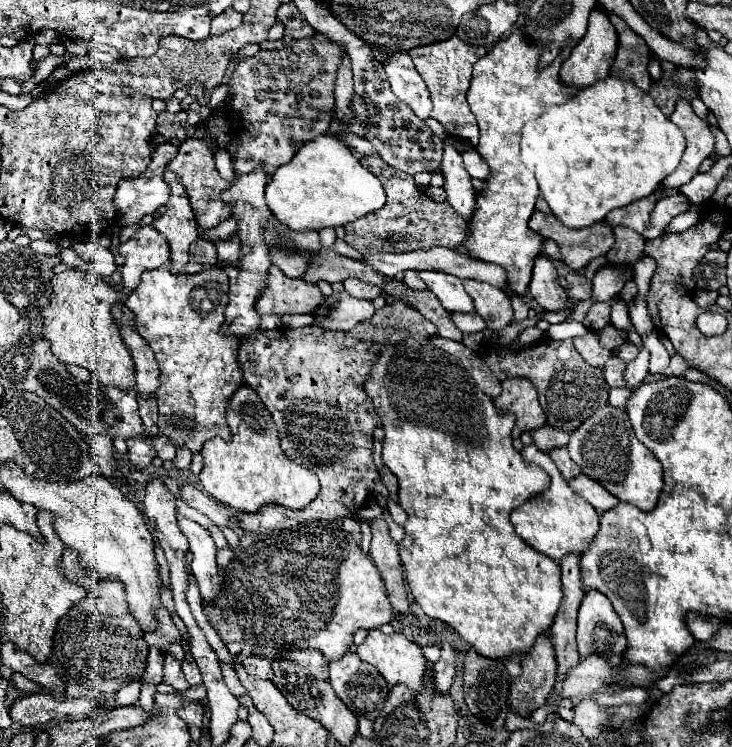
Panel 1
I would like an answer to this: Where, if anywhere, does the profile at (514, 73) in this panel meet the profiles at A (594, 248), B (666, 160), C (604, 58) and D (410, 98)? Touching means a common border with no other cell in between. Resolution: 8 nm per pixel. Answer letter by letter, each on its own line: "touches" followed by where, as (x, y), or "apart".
A: touches (533, 230)
B: touches (520, 140)
C: touches (559, 71)
D: apart

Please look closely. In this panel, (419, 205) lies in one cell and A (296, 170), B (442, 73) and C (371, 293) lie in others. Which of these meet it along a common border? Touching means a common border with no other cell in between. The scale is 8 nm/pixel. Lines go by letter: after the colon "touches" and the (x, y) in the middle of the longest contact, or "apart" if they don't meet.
A: touches (379, 182)
B: apart
C: apart

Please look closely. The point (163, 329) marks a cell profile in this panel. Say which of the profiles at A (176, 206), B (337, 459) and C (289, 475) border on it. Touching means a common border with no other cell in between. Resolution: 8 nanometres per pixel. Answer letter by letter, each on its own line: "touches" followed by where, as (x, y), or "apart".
A: touches (172, 272)
B: touches (239, 363)
C: touches (227, 424)

